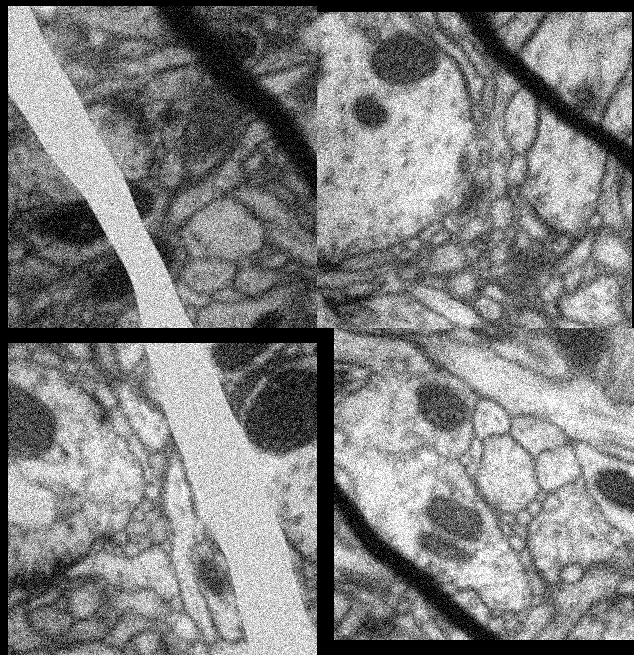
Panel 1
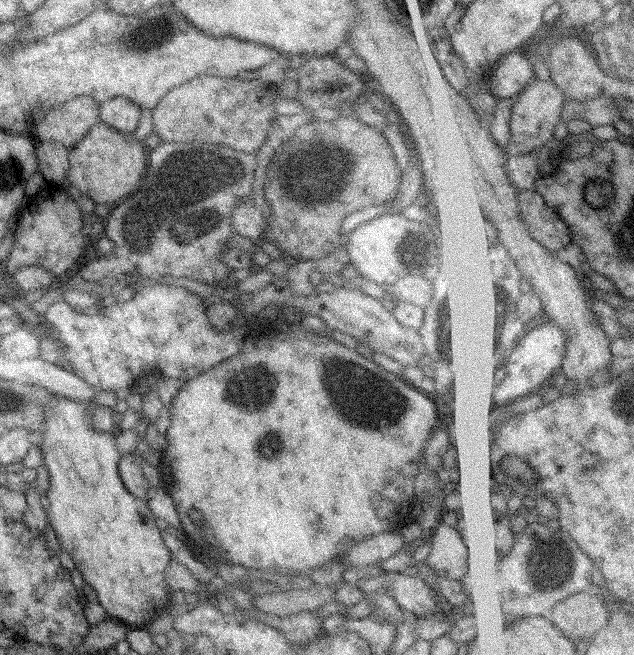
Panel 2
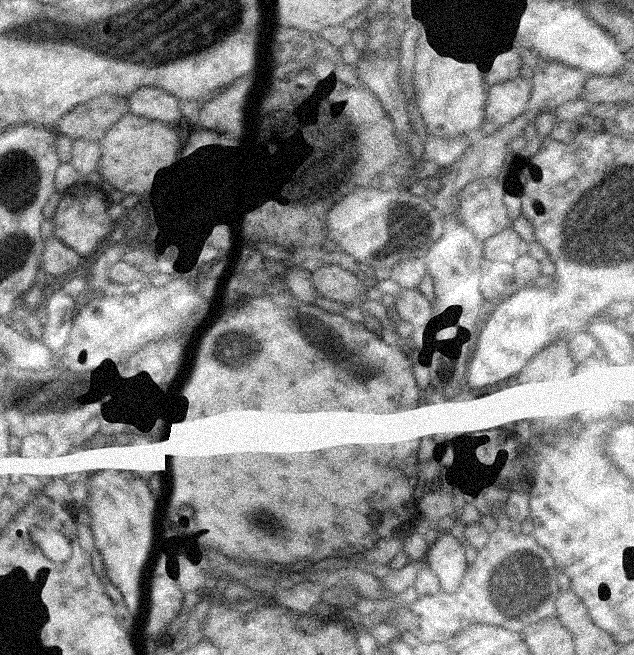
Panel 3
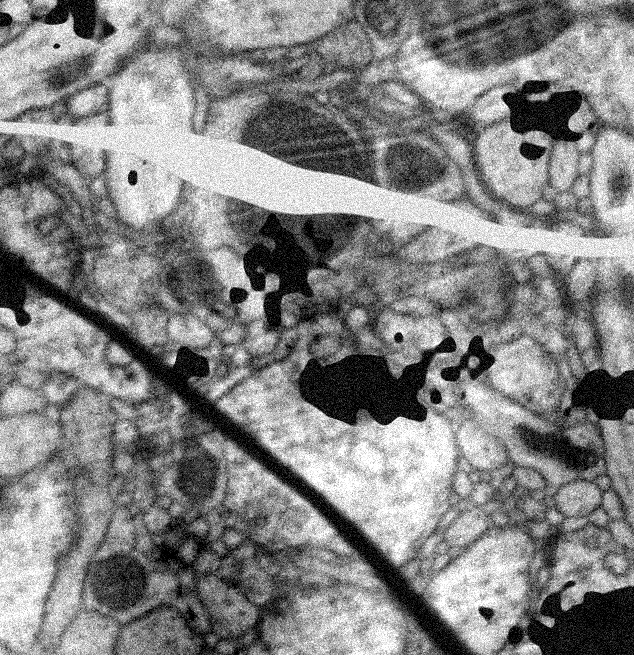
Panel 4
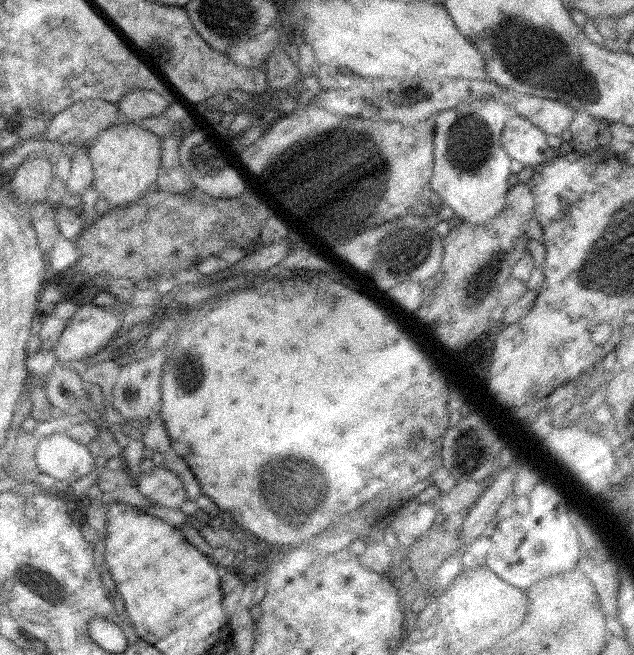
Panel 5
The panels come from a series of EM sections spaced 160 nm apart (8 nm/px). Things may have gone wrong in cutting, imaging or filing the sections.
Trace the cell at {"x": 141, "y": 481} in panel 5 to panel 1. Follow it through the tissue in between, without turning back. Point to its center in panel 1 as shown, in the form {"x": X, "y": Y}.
{"x": 521, "y": 123}

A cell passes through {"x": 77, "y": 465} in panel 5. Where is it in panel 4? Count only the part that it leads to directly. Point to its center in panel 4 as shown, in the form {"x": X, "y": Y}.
{"x": 579, "y": 499}

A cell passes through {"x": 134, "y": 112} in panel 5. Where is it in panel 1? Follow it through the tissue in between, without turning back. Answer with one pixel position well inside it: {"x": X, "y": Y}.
{"x": 488, "y": 417}

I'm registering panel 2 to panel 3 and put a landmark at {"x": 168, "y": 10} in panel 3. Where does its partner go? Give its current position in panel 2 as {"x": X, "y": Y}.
{"x": 129, "y": 25}

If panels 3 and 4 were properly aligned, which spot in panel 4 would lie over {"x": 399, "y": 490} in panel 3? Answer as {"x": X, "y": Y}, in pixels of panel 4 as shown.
{"x": 237, "y": 483}

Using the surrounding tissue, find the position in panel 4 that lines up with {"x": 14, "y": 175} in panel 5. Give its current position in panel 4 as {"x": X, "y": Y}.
{"x": 629, "y": 175}

